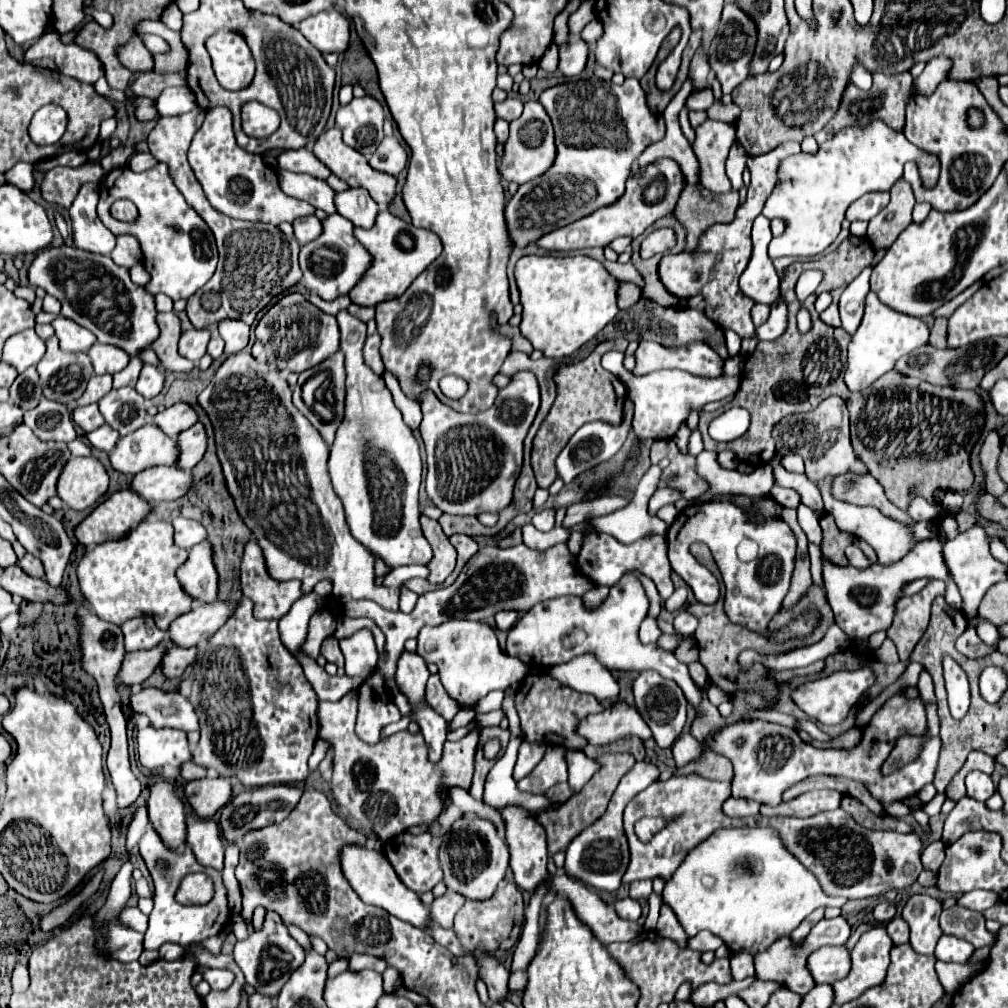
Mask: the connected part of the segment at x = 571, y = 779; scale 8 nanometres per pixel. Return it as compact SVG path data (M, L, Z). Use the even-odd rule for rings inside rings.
M568 750L566 752L566 762L568 762L568 784L574 794L582 790L582 786L592 778L592 774L598 770L598 764L590 758L584 756L582 750Z

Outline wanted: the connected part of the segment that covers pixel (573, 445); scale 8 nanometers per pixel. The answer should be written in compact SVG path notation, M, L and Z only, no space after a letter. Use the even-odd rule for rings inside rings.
M626 406L624 410L624 420L618 428L606 424L606 422L588 422L584 424L582 428L576 430L574 438L570 438L570 442L564 446L564 450L558 454L556 458L556 472L558 472L558 478L564 482L564 484L570 484L580 472L588 470L588 468L594 468L598 466L600 462L606 462L610 460L618 450L620 446L624 444L626 440L626 434L630 430L630 424L632 424L632 406Z

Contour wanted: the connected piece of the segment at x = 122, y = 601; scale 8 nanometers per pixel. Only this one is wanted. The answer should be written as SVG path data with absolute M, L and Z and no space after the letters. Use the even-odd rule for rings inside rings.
M140 522L126 538L98 544L82 556L78 562L80 590L98 618L120 626L126 622L122 616L152 616L156 626L166 630L174 618L190 612L194 600L184 594L174 574L186 560L188 550L178 548L172 534L174 530L168 522Z

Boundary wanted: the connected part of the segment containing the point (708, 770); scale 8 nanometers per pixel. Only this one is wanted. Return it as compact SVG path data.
M704 748L704 756L698 762L676 770L676 774L700 774L704 778L730 782L732 780L732 762L720 754L714 754L708 748Z

